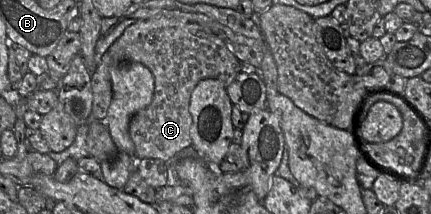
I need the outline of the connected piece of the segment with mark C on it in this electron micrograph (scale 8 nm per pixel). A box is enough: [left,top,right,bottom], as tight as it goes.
[91,16,241,163]

